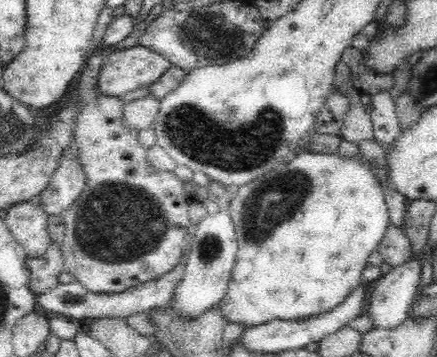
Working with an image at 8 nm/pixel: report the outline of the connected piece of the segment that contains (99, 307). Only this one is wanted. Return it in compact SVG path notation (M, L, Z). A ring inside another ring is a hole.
M182 260L180 264L168 274L160 278L137 284L133 288L116 293L100 293L87 290L81 283L73 282L69 284L59 283L51 290L45 290L41 294L35 295L38 310L43 312L56 312L57 315L68 317L77 322L84 322L97 318L124 318L135 313L146 313L152 308L167 307L169 300L173 298L179 283L183 281L186 270L186 262Z

